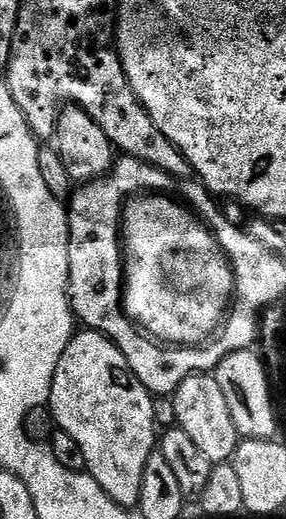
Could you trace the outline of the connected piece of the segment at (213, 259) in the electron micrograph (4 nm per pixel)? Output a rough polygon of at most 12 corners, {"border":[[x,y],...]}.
{"border":[[184,204],[123,214],[125,315],[169,347],[218,336],[233,264]]}

